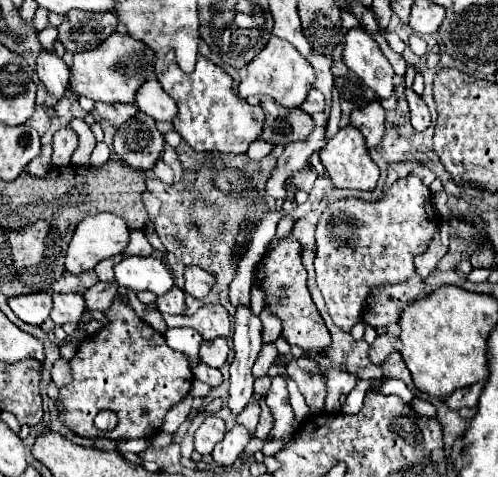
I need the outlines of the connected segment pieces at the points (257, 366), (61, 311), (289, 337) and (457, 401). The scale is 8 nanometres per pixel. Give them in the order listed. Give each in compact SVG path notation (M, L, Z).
M273 343L263 344L262 350L253 366L254 378L265 376L272 362L279 355Z
M52 294L52 300L54 300L54 308L52 308L52 314L50 318L58 324L58 326L64 326L64 324L74 324L76 326L76 338L82 340L86 334L82 334L82 328L80 328L80 318L86 310L84 306L84 298L82 294Z
M286 236L284 240L274 238L268 244L268 252L260 262L260 274L260 286L266 290L266 300L270 302L272 310L282 318L282 322L286 322L282 324L282 336L286 338L286 342L312 352L320 352L322 348L326 348L330 344L330 334L306 288L306 270L300 260L298 240L294 240L292 236Z
M478 382L478 384L472 384L472 386L456 390L456 392L450 394L444 402L446 402L446 406L452 408L452 410L460 410L462 406L469 408L476 407L478 398L480 398L480 392L482 392L482 384Z

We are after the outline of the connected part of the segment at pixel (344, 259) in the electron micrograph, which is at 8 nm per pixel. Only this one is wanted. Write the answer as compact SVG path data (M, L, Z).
M406 176L398 178L386 192L382 200L366 202L358 198L342 198L338 202L332 202L322 212L318 224L316 224L316 284L322 292L328 312L344 332L350 332L350 328L360 320L360 312L364 306L364 300L372 286L380 284L396 284L402 280L408 280L414 276L414 258L422 254L428 248L428 242L432 240L434 232L438 230L440 218L432 210L432 194L426 184L418 176Z

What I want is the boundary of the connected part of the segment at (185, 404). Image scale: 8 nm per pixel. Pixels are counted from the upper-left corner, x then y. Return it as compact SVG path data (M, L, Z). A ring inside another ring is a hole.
M183 398L178 403L178 406L174 406L174 410L166 416L166 422L162 424L162 430L168 432L168 434L174 434L174 432L180 428L180 424L188 418L191 409L191 401L187 401L187 398Z

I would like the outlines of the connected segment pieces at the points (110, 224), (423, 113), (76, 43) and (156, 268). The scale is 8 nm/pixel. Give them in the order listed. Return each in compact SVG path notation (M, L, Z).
M108 212L88 216L76 226L74 236L68 244L66 270L72 274L82 274L86 270L92 270L100 260L106 260L106 258L120 254L128 246L128 240L130 240L130 234L128 234L128 224L124 218L118 218L118 216L108 214Z
M406 88L406 100L410 106L410 118L412 118L414 130L426 130L430 126L430 110L428 110L426 102L422 100L422 96L416 94L414 90Z
M70 10L58 26L58 40L68 52L78 54L100 46L112 32L116 32L116 26L118 20L110 12Z
M126 256L114 266L116 282L128 290L152 290L164 294L172 288L172 278L160 258L154 256Z

